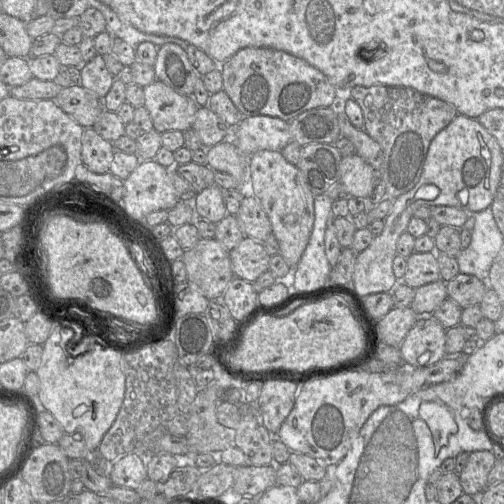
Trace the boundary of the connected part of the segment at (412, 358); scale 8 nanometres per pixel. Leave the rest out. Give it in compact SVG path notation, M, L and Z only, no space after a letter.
M432 314L419 317L399 346L405 365L428 367L445 358L446 330Z

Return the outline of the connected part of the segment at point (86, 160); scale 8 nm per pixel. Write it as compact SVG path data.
M92 127L85 128L82 136L82 163L92 172L109 172L114 155L112 142L105 140Z

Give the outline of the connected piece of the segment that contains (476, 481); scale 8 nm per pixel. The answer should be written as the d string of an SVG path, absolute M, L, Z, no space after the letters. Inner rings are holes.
M492 451L471 452L466 465L458 473L463 492L478 497L487 488L489 472L497 461Z

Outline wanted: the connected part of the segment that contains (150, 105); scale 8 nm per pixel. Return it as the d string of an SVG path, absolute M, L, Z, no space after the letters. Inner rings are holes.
M157 79L144 87L144 106L159 133L192 128L199 108L191 96L181 95Z

